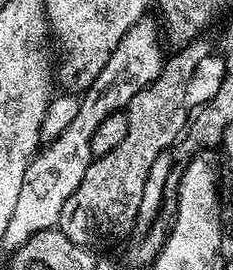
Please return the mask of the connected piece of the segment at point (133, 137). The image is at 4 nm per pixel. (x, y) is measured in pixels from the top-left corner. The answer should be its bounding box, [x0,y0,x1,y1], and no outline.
[56,38,210,250]

